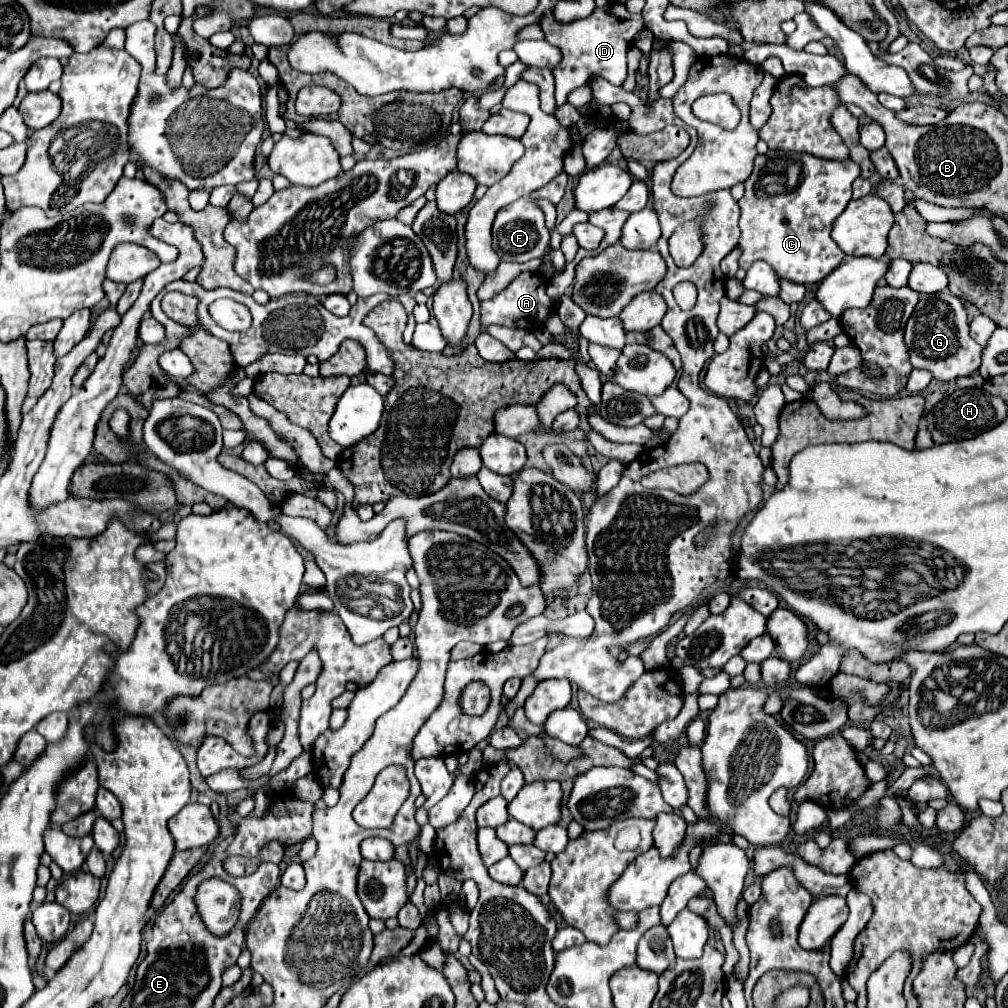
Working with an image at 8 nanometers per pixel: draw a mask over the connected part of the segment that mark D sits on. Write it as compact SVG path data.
M607 7L603 9L595 9L591 17L569 23L569 25L561 25L553 19L553 13L549 11L543 17L543 31L545 31L545 39L549 43L553 43L555 47L561 49L563 53L563 61L559 63L559 67L553 69L555 75L555 99L557 99L557 107L565 105L567 95L585 85L589 75L601 75L605 77L609 83L613 85L623 85L623 81L627 79L627 47L633 43L635 33L643 27L643 17L641 15L627 15L625 21L613 17L607 13Z

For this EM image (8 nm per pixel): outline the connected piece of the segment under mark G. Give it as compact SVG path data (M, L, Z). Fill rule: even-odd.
M949 289L935 295L921 295L905 327L905 343L913 369L925 369L937 381L967 377L981 365L981 345L969 335L967 311Z

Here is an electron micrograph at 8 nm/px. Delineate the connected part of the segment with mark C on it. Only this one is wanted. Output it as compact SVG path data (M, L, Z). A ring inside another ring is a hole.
M773 149L757 155L753 173L745 183L745 195L739 199L739 267L749 269L755 261L765 261L779 277L795 283L823 281L847 257L831 239L831 227L845 211L851 199L851 183L857 177L859 165L853 159L831 161L809 153Z

